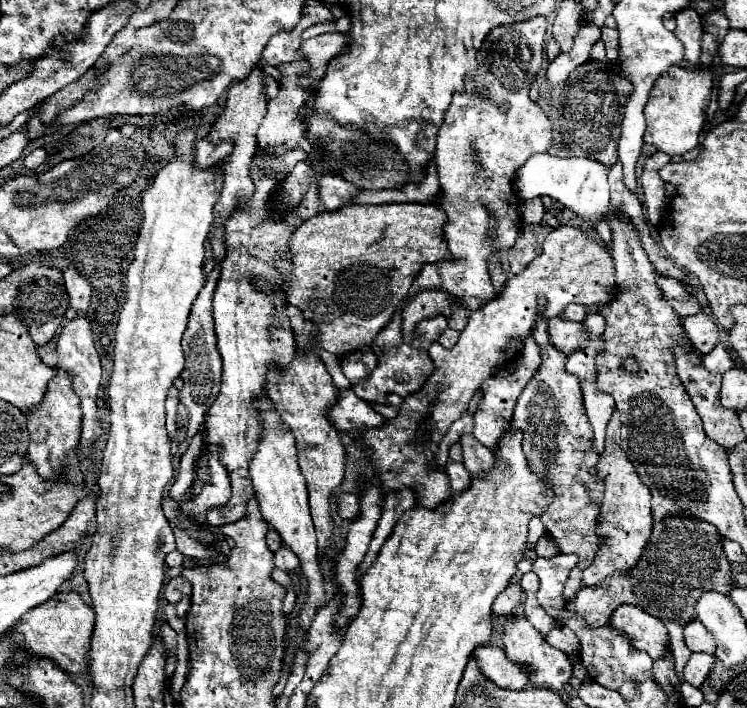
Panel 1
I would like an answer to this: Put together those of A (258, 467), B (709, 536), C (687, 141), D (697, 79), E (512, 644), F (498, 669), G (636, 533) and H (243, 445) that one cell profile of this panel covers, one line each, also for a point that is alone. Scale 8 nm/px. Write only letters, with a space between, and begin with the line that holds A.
A
B
C D
E
F
G
H

